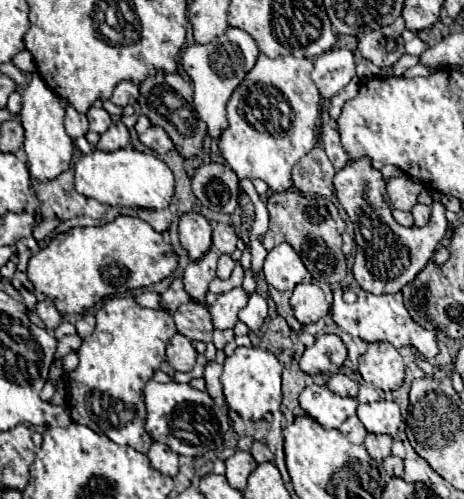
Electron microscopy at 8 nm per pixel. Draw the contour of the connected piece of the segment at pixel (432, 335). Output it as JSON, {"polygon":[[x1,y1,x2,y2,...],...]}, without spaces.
{"polygon":[[350,284,346,288,338,288,334,292,334,302,332,302,332,320,350,336,360,338,364,342,380,342,386,340,390,342,394,348,404,348,404,346,412,346,416,348,416,352,426,358,432,360,438,356,438,340,436,340,436,330,426,330,422,328,406,310,404,306,404,298,402,292,396,294,370,294,366,290,362,290,358,284]]}

